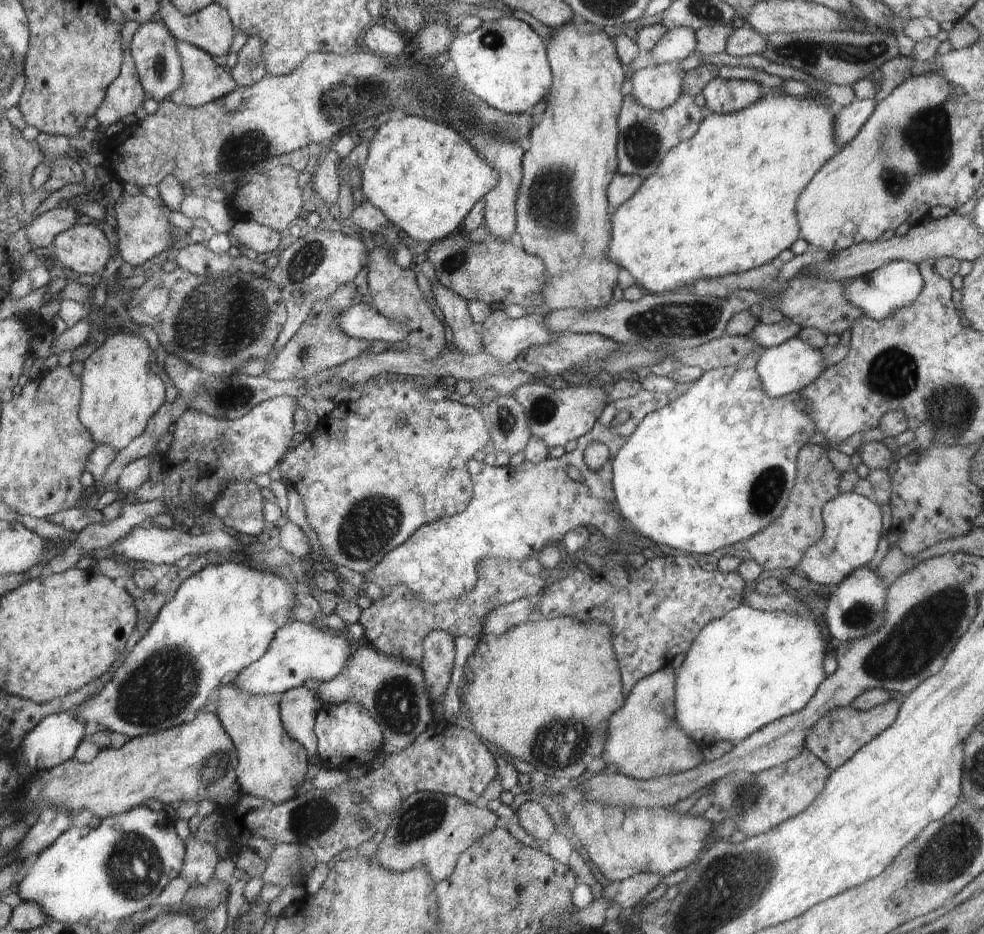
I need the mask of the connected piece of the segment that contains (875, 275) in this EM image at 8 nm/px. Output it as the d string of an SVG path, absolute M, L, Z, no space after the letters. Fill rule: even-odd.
M892 261L861 278L853 279L844 289L847 300L860 307L864 315L874 321L888 319L900 309L915 302L924 288L924 279L919 266L908 261Z

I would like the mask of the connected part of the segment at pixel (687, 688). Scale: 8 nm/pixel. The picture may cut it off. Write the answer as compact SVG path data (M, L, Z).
M798 593L800 596L800 602L804 604L803 611L799 613L791 613L790 611L759 611L742 604L733 608L730 612L727 612L724 616L712 620L711 623L706 624L699 634L696 635L690 650L686 653L686 659L684 660L680 672L676 677L675 686L675 707L676 714L675 719L679 724L679 727L702 749L705 747L711 747L716 743L733 742L737 744L741 740L744 740L747 736L750 736L753 732L759 731L760 728L778 720L779 718L800 712L802 708L810 702L810 699L816 694L818 687L823 683L823 680L827 677L823 662L828 648L828 635L824 633L822 622L818 617L818 613L814 611L809 605L805 604L803 600L803 593Z

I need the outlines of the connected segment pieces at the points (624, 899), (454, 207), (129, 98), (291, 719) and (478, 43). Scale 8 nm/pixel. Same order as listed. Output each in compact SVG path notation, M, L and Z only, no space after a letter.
M653 872L634 874L634 876L620 881L618 892L613 900L624 910L628 910L628 908L636 906L650 890L654 890L662 879L663 877Z
M413 115L392 117L381 125L368 145L366 164L361 172L361 191L389 220L413 240L432 242L462 231L465 216L480 199L496 186L495 168L458 132L422 117Z
M124 47L122 74L110 85L103 104L96 111L101 128L103 126L108 128L111 124L122 120L124 116L135 113L146 99L147 95L139 79L131 50Z
M305 684L280 696L281 719L288 734L308 749L314 758L318 752L315 720L320 708L317 694Z
M502 17L484 21L476 30L468 34L457 34L449 44L445 58L450 58L455 66L456 81L466 92L476 95L477 100L505 113L526 113L531 115L538 102L547 98L553 81L547 43L530 25L515 17Z

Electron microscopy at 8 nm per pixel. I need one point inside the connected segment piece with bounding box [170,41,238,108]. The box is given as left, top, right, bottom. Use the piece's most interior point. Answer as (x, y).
(204, 80)

